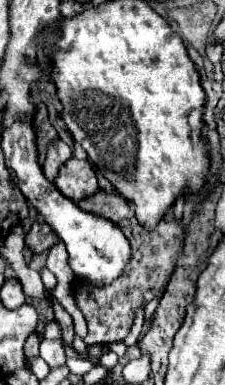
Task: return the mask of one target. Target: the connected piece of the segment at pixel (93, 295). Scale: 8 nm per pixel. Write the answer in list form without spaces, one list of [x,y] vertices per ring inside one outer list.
[[[99,191],[93,197],[77,201],[77,205],[83,211],[89,211],[93,215],[113,221],[117,227],[121,227],[121,231],[125,233],[125,237],[131,243],[131,253],[133,253],[131,263],[129,263],[127,271],[115,283],[111,283],[107,287],[95,287],[85,281],[77,281],[75,291],[73,291],[73,295],[77,299],[77,307],[81,309],[85,321],[87,321],[87,329],[89,329],[89,333],[85,335],[83,341],[87,345],[95,345],[95,343],[109,345],[113,341],[123,341],[131,333],[133,319],[135,319],[135,313],[139,307],[143,307],[147,301],[163,295],[165,285],[167,285],[171,273],[175,271],[177,259],[183,253],[185,231],[175,221],[173,211],[167,211],[167,215],[161,219],[161,223],[153,231],[147,231],[145,227],[141,227],[137,223],[133,203],[123,199],[117,193],[109,195],[105,191]]]

